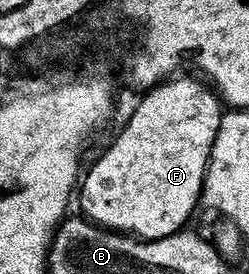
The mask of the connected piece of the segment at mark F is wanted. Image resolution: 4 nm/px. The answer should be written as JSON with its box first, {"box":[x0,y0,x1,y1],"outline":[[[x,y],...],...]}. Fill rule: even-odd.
{"box":[76,73,224,240],"outline":[[[190,73],[163,79],[149,88],[122,132],[87,171],[85,168],[76,199],[82,202],[81,214],[90,222],[133,233],[141,240],[159,239],[183,230],[190,214],[199,210],[212,141],[220,129],[224,107],[201,78],[186,74]]]}

